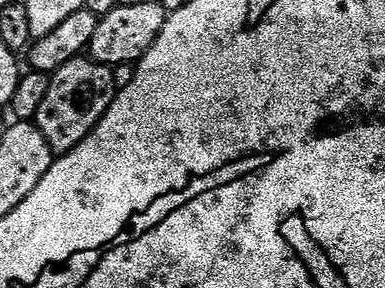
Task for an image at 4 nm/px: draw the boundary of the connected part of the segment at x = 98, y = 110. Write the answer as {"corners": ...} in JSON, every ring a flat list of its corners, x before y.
{"corners":[[91,56,75,58,51,75,46,100,42,100,34,124,46,136,52,151,57,155,68,154,99,124,117,93,113,67,104,66]]}

